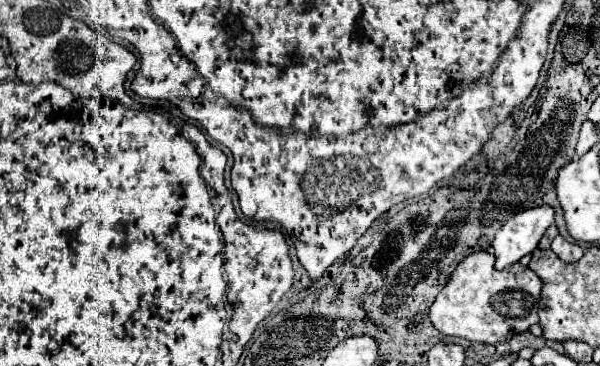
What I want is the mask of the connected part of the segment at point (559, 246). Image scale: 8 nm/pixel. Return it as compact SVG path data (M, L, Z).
M556 236L554 240L552 240L552 252L562 260L562 262L578 262L580 258L582 258L582 254L584 254L584 250L580 248L580 246L576 246L576 244L570 244L570 242L566 242L562 236Z

